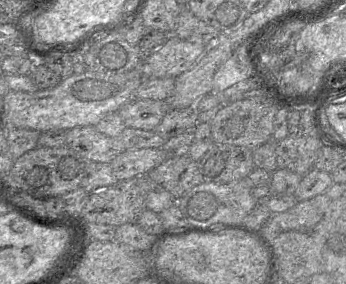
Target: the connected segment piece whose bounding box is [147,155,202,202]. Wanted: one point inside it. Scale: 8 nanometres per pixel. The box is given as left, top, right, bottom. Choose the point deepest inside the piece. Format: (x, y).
(179, 175)

